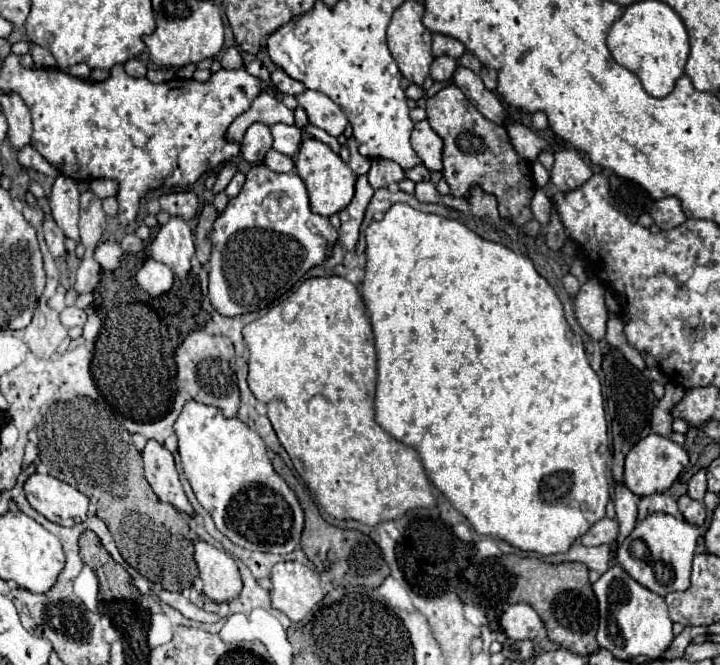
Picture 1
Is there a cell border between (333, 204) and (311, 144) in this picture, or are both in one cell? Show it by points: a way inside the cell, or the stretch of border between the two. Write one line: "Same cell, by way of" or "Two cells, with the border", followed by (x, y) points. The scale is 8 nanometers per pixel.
Same cell, by way of (342, 186), (334, 165)

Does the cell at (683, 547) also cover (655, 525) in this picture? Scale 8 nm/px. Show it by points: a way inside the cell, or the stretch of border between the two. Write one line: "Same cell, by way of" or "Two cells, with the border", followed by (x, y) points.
Same cell, by way of (672, 536)

